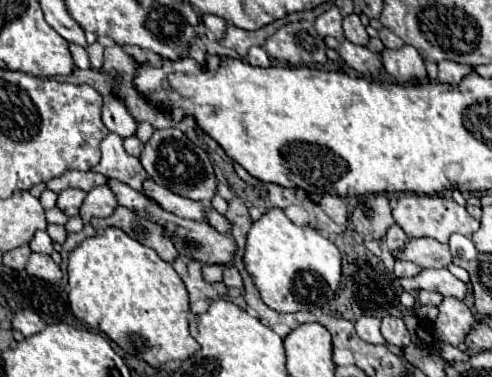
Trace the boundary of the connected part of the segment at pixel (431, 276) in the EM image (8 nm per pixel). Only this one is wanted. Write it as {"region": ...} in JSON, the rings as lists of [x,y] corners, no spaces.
{"region":[[[446,268],[422,270],[414,278],[404,278],[402,288],[406,292],[432,290],[432,292],[440,292],[442,296],[452,296],[458,300],[464,300],[468,294],[468,286],[464,282],[460,282],[454,274],[450,274],[450,270],[446,270]]]}

